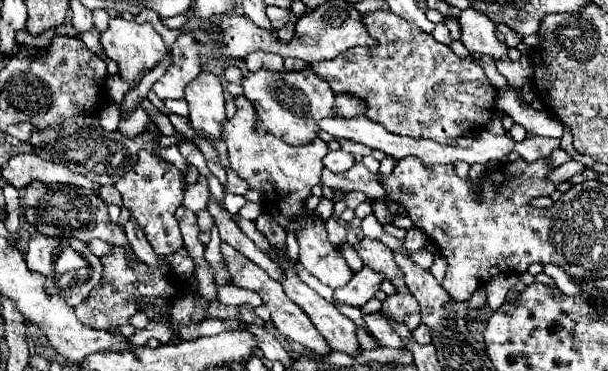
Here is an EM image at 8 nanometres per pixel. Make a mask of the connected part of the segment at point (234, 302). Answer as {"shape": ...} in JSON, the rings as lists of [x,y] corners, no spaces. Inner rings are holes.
{"shape":[[[219,286],[217,288],[217,300],[221,304],[227,304],[227,306],[239,306],[239,304],[251,304],[251,306],[261,306],[261,298],[255,294],[255,292],[249,292],[249,290],[243,290],[243,288],[237,288],[237,286]]]}

